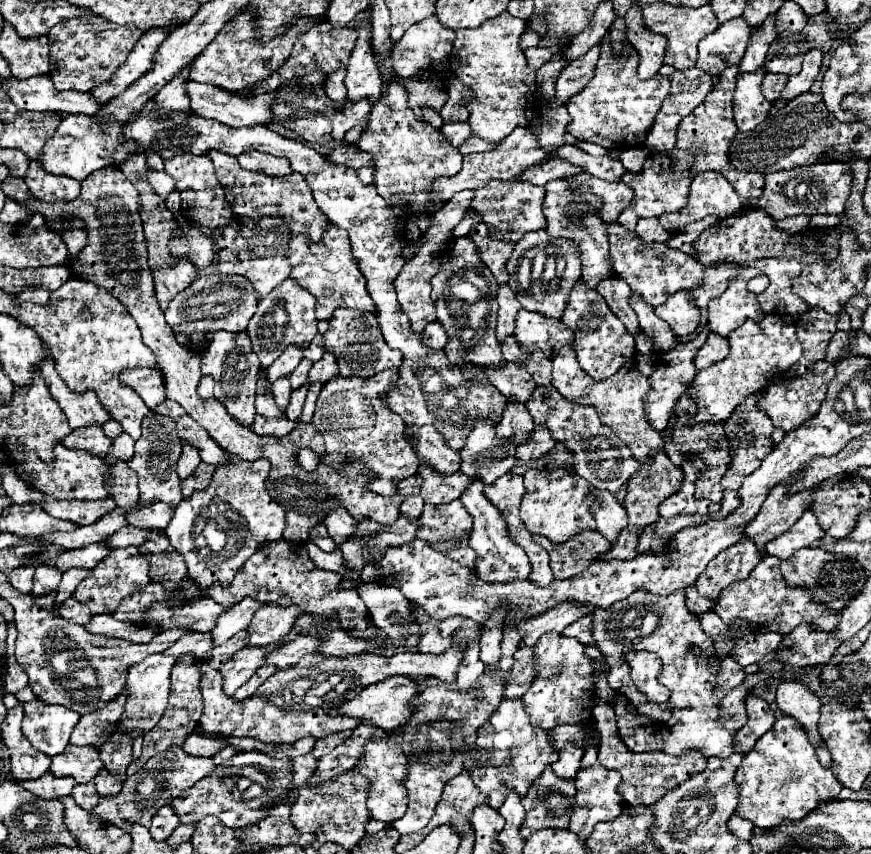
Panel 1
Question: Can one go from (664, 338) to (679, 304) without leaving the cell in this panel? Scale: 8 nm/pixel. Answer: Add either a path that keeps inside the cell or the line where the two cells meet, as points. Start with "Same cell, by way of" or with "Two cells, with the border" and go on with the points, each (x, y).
Two cells, with the border (654, 307), (655, 314), (659, 316), (661, 320), (667, 322), (667, 324), (671, 327), (671, 330), (673, 330), (673, 332), (678, 337)

